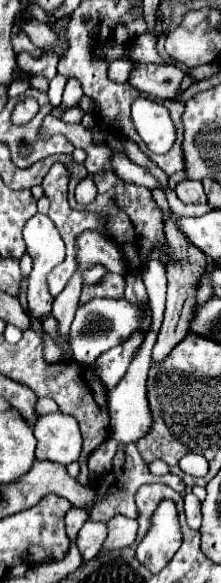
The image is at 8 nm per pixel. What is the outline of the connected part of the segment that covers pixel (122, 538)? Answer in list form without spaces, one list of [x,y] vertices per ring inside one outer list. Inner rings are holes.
[[[124,515],[112,517],[112,521],[108,521],[108,537],[102,543],[102,549],[124,549],[132,545],[136,539],[136,529],[138,523],[134,519],[128,519]]]

